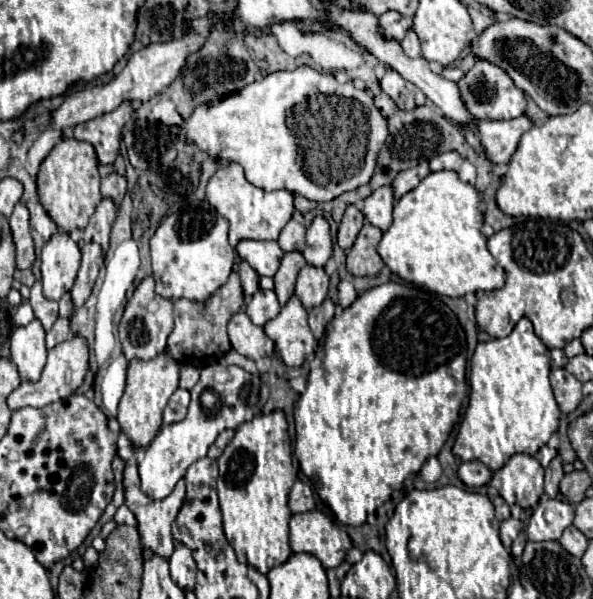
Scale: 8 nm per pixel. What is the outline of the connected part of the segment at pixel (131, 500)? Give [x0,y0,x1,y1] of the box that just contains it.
[124,466,186,558]

